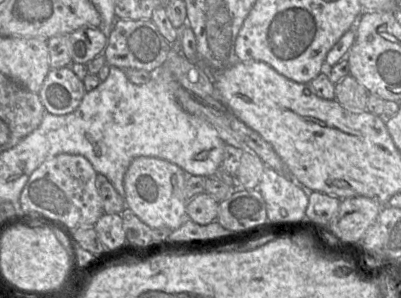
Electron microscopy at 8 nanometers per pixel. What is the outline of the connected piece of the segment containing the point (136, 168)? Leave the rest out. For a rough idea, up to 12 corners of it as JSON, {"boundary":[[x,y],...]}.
{"boundary":[[138,157],[125,203],[150,228],[186,223],[185,173]]}

